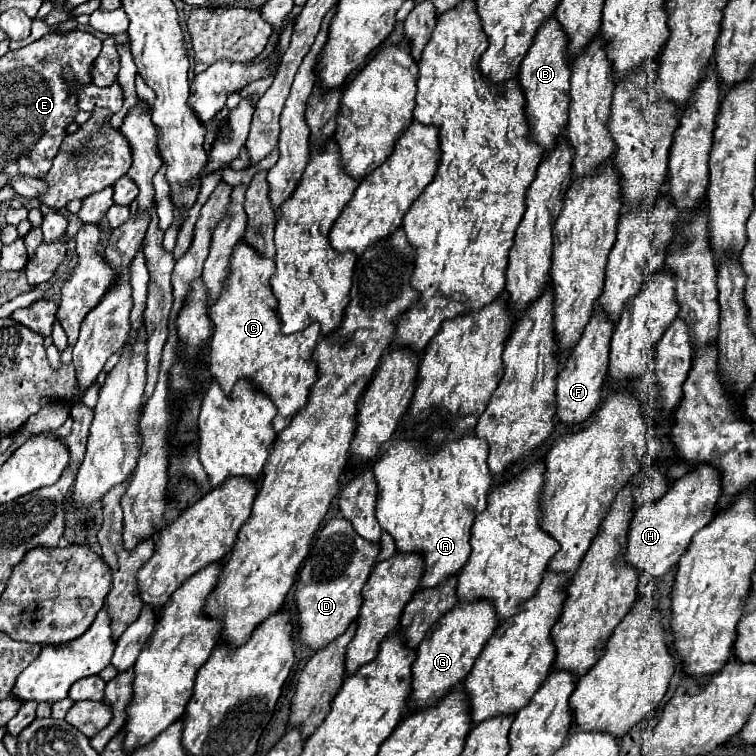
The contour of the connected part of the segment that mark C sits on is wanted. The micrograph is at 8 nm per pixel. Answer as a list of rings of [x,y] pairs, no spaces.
[[[241,240],[233,250],[229,284],[223,290],[217,304],[211,308],[209,318],[213,322],[213,340],[209,370],[213,378],[221,384],[225,392],[233,388],[239,378],[249,378],[273,398],[277,406],[277,416],[273,428],[279,432],[289,426],[291,418],[305,408],[309,402],[309,392],[319,378],[317,362],[311,358],[319,342],[321,328],[313,322],[309,328],[297,334],[283,334],[277,314],[277,298],[271,292],[269,278],[275,274],[275,260],[261,256],[251,244]]]

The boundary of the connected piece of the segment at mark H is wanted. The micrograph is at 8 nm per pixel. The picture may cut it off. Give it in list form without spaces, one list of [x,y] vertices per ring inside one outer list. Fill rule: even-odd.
[[[711,464],[695,466],[683,478],[675,480],[669,492],[659,502],[641,506],[635,512],[629,526],[625,560],[635,568],[645,570],[653,578],[663,576],[669,568],[673,568],[679,562],[681,554],[691,544],[693,534],[713,520],[719,498],[721,474],[717,472],[717,468]]]

